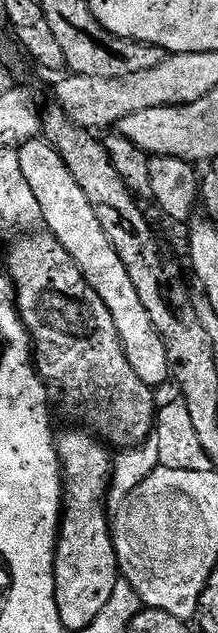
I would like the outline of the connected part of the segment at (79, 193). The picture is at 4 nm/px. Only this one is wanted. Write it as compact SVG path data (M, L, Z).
M36 138L20 144L17 151L21 158L21 174L25 174L25 182L29 182L33 198L37 198L46 231L55 236L65 250L69 250L89 286L93 286L93 290L101 294L101 302L109 306L125 358L129 358L129 366L133 366L137 378L153 390L159 390L166 380L172 379L165 342L161 342L161 334L157 334L153 318L149 318L149 310L145 310L141 303L137 286L133 286L133 278L129 278L129 270L125 270L125 262L121 262L117 250L109 242L109 234L105 234L101 222L97 222L97 214L93 214L93 206L89 206L89 198L85 198L85 190L77 186L77 178L69 174L69 166L65 166L61 154L57 154L46 139Z

